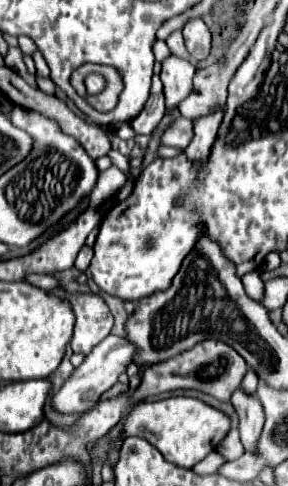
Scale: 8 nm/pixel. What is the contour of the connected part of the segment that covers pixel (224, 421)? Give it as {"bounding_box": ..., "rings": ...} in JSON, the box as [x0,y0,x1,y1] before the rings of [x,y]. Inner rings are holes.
{"bounding_box":[93,397,231,469],"rings":[[[169,397],[161,401],[141,401],[119,425],[113,427],[113,431],[107,433],[105,443],[99,445],[93,455],[101,455],[103,463],[109,463],[107,455],[109,455],[111,443],[115,441],[115,437],[127,433],[125,437],[137,435],[137,437],[151,441],[163,453],[167,461],[181,465],[183,469],[193,469],[199,461],[203,461],[211,451],[217,449],[217,445],[227,437],[229,427],[231,427],[231,419],[223,411],[199,399],[197,403],[193,403],[193,397]]]}

